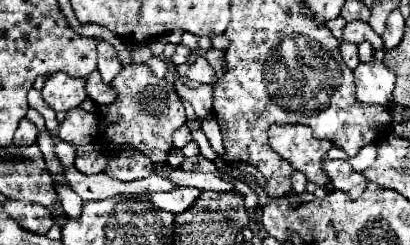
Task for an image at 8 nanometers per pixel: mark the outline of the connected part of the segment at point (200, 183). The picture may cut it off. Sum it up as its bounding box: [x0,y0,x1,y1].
[168,168,234,192]

